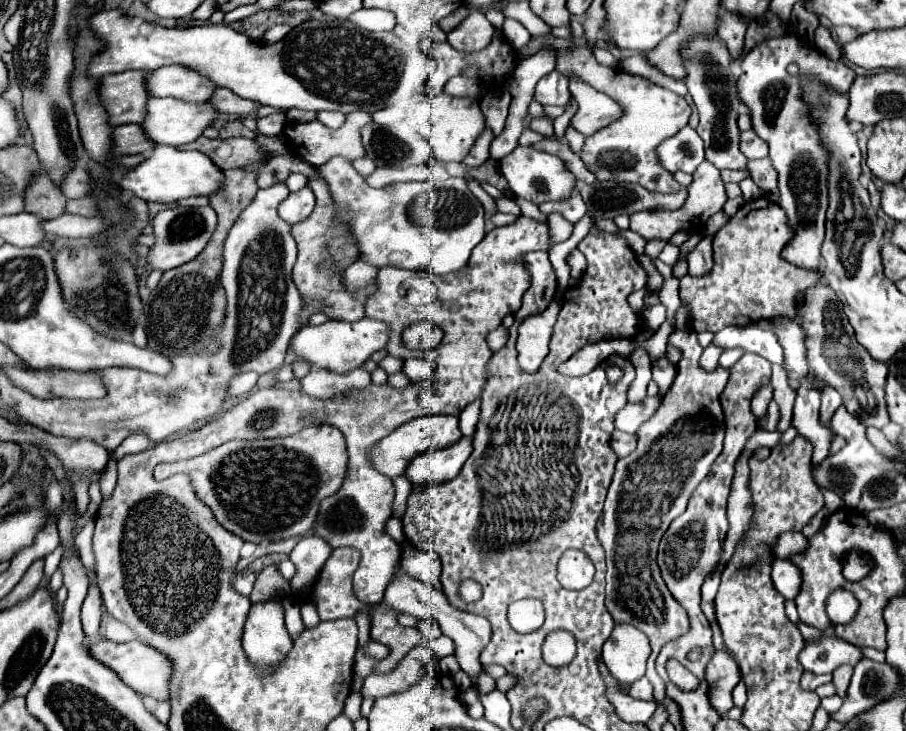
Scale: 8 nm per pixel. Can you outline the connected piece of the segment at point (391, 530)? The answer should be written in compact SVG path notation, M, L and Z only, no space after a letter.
M390 517L388 523L386 523L386 533L388 533L394 541L402 543L402 541L404 541L404 533L402 533L402 523L400 523L400 519Z

